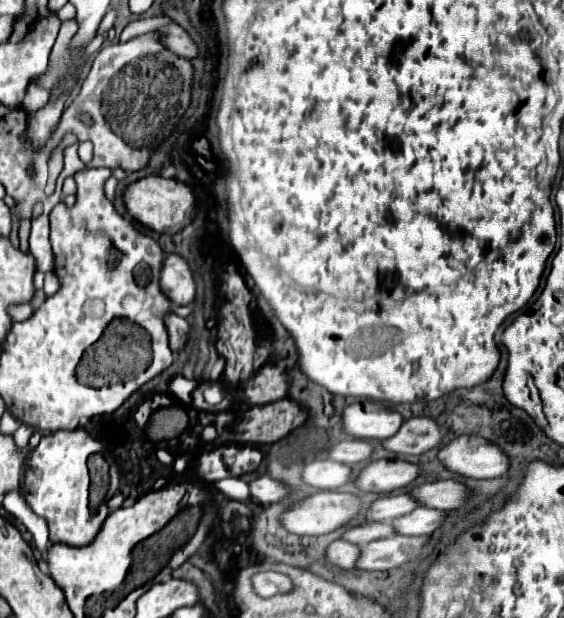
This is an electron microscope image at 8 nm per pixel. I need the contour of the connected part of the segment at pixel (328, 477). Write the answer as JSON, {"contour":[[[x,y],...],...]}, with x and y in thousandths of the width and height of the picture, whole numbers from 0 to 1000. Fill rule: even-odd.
{"contour":[[[559,743],[537,752],[534,775],[559,791],[598,791],[612,782],[612,759],[605,756],[605,749]]]}

